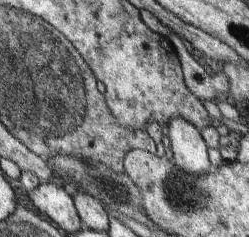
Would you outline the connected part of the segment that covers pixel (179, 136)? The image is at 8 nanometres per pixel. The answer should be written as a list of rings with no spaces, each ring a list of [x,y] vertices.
[[[172,118],[167,123],[174,163],[191,174],[208,173],[211,169],[207,143],[201,130],[184,118]]]

